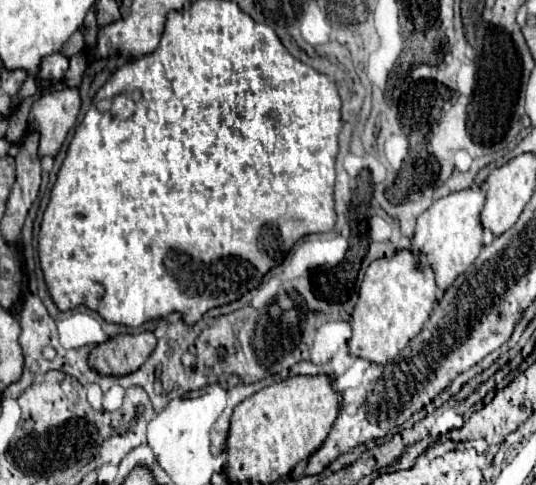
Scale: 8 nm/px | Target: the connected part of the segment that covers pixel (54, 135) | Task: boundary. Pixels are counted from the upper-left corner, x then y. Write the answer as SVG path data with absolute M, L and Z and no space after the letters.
M61 89L39 97L31 109L31 121L39 129L41 155L55 155L63 145L69 129L73 127L79 113L81 97L79 89Z

